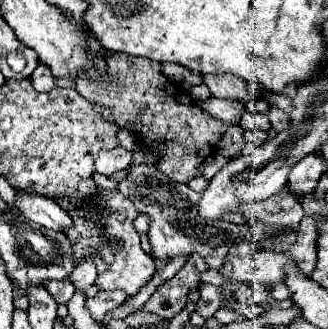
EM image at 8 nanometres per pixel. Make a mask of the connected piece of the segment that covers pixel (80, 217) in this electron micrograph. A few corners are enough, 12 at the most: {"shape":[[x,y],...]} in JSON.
{"shape":[[119,191],[55,203],[73,265],[95,249],[101,289],[133,295],[155,273]]}

